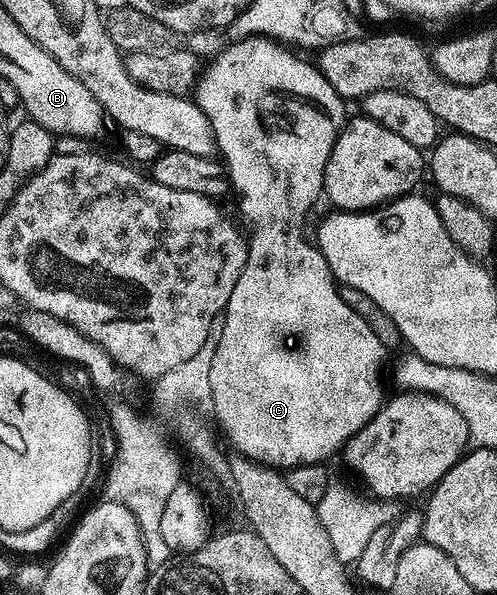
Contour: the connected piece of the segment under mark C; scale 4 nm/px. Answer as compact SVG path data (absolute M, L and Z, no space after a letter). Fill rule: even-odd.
M245 37L242 41L233 41L229 43L229 46L210 63L209 66L204 66L203 72L200 74L199 80L195 85L195 100L197 102L197 107L200 116L207 118L211 123L213 128L213 139L215 142L216 152L219 154L220 160L227 166L227 176L231 182L232 192L238 193L241 196L241 211L242 213L251 221L253 221L253 234L248 234L247 244L249 247L249 254L247 255L247 263L243 263L243 271L239 275L239 283L235 283L235 291L231 291L231 299L227 303L225 308L225 322L223 323L223 335L219 338L219 345L215 350L215 357L211 362L211 373L210 373L210 387L211 387L211 399L214 400L214 418L216 424L219 426L220 432L225 432L229 436L229 441L231 444L237 448L236 452L240 456L247 457L251 461L258 461L261 465L268 465L270 469L275 469L278 471L288 471L294 469L296 465L319 465L328 462L328 457L332 453L340 454L346 443L362 429L365 424L367 424L371 418L374 417L376 413L381 410L383 402L386 400L387 392L381 386L381 368L385 365L385 356L387 356L387 350L383 343L379 343L379 338L375 335L375 331L371 331L371 327L367 327L367 323L363 323L363 319L359 319L359 315L355 315L355 311L351 311L351 307L347 307L347 303L343 303L341 298L341 291L338 282L333 280L333 271L330 269L329 264L325 256L321 254L320 249L317 248L316 244L312 240L305 241L305 237L301 234L301 229L297 226L297 221L301 221L305 217L305 212L316 203L317 200L322 200L323 190L325 187L325 168L327 167L327 159L331 155L331 151L335 147L337 142L337 135L341 132L346 120L347 114L345 114L345 109L343 106L343 99L335 91L335 87L331 87L331 83L327 83L327 79L321 73L320 68L316 64L313 65L309 61L304 61L301 57L296 57L294 50L292 48L286 47L284 44L278 43L276 40L270 39L268 37Z

